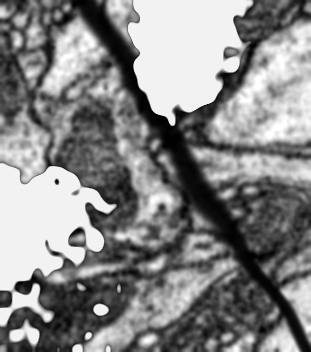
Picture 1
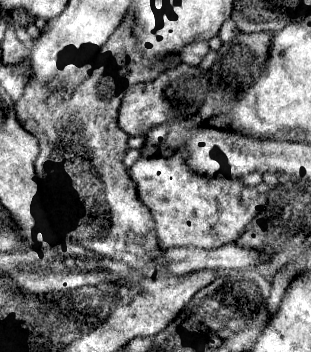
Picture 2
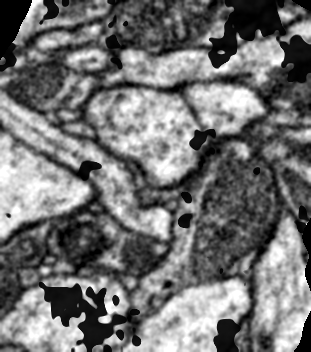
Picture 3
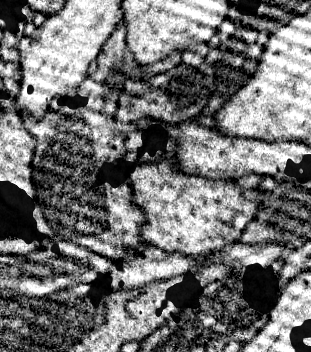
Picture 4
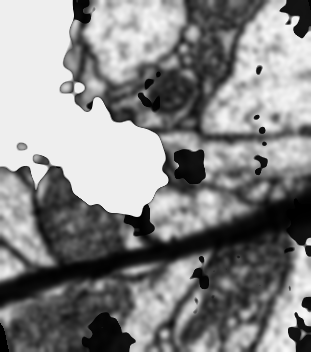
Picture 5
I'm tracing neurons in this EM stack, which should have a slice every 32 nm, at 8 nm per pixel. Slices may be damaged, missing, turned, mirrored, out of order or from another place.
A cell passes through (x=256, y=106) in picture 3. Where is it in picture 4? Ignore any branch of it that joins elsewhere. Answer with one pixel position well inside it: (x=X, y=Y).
(x=155, y=266)

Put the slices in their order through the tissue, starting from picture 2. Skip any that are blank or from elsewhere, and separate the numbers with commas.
2, 1, 4, 5, 3

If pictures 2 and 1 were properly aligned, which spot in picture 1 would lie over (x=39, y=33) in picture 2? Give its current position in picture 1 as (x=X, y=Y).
(x=66, y=18)

